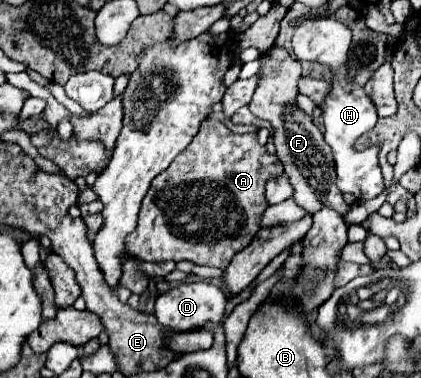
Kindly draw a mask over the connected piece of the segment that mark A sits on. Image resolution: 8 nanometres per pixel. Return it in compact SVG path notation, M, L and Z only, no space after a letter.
M203 121L193 141L173 159L173 163L163 173L153 179L139 211L139 225L131 237L127 237L127 253L143 261L189 259L197 265L225 269L233 255L245 249L259 231L259 221L267 207L265 183L279 173L283 173L283 163L277 159L277 155L269 155L267 149L259 145L255 133L235 135L219 121Z

